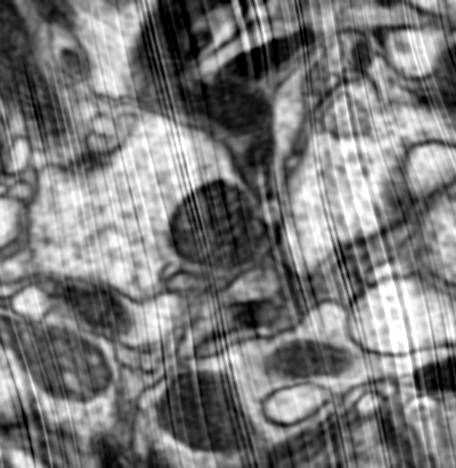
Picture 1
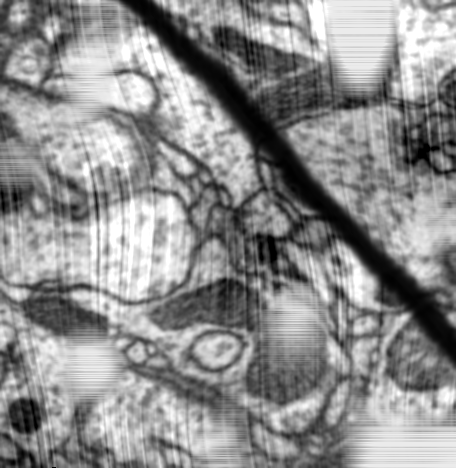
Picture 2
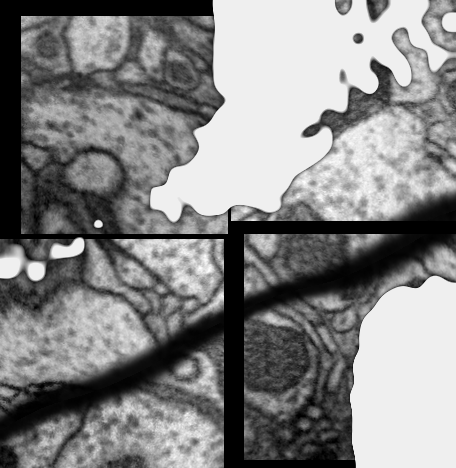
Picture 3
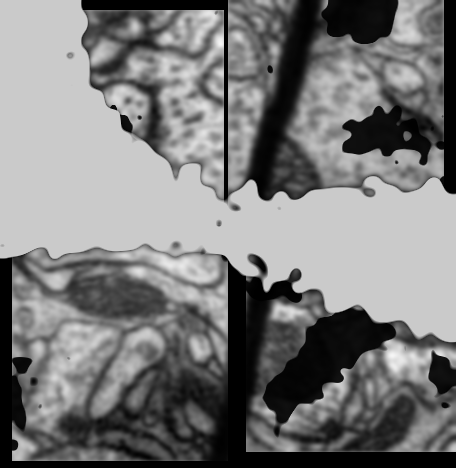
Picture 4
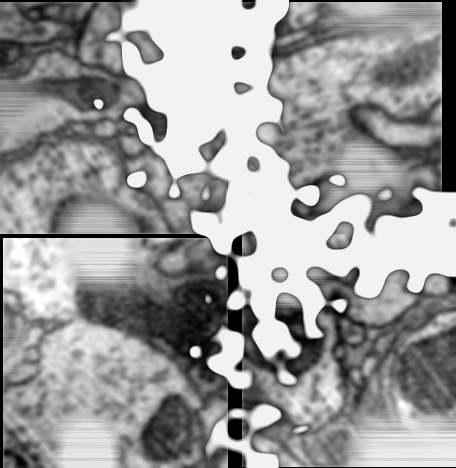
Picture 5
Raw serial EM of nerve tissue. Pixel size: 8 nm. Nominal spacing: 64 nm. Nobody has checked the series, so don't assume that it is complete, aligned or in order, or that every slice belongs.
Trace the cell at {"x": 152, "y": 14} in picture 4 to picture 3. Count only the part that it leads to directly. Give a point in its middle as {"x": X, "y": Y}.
{"x": 99, "y": 35}

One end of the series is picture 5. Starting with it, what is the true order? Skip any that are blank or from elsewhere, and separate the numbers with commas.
5, 3, 2, 1, 4

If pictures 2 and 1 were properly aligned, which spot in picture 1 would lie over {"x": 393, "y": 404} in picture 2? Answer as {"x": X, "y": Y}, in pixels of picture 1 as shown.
{"x": 90, "y": 418}

